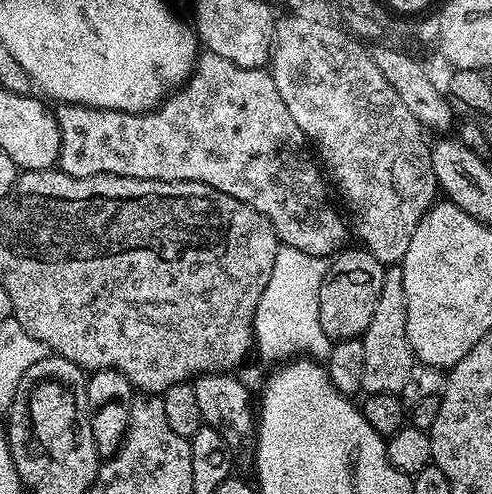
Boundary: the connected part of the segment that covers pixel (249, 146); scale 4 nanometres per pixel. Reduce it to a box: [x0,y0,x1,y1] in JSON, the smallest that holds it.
[55,52,346,256]

